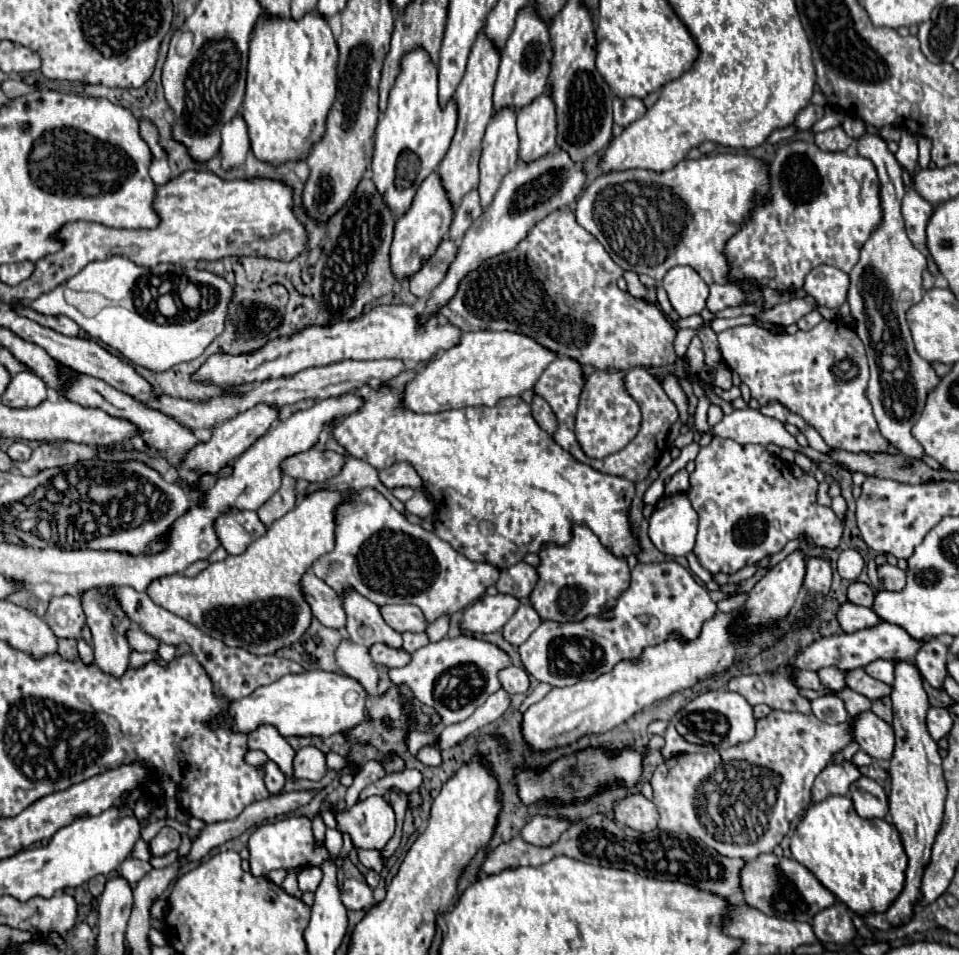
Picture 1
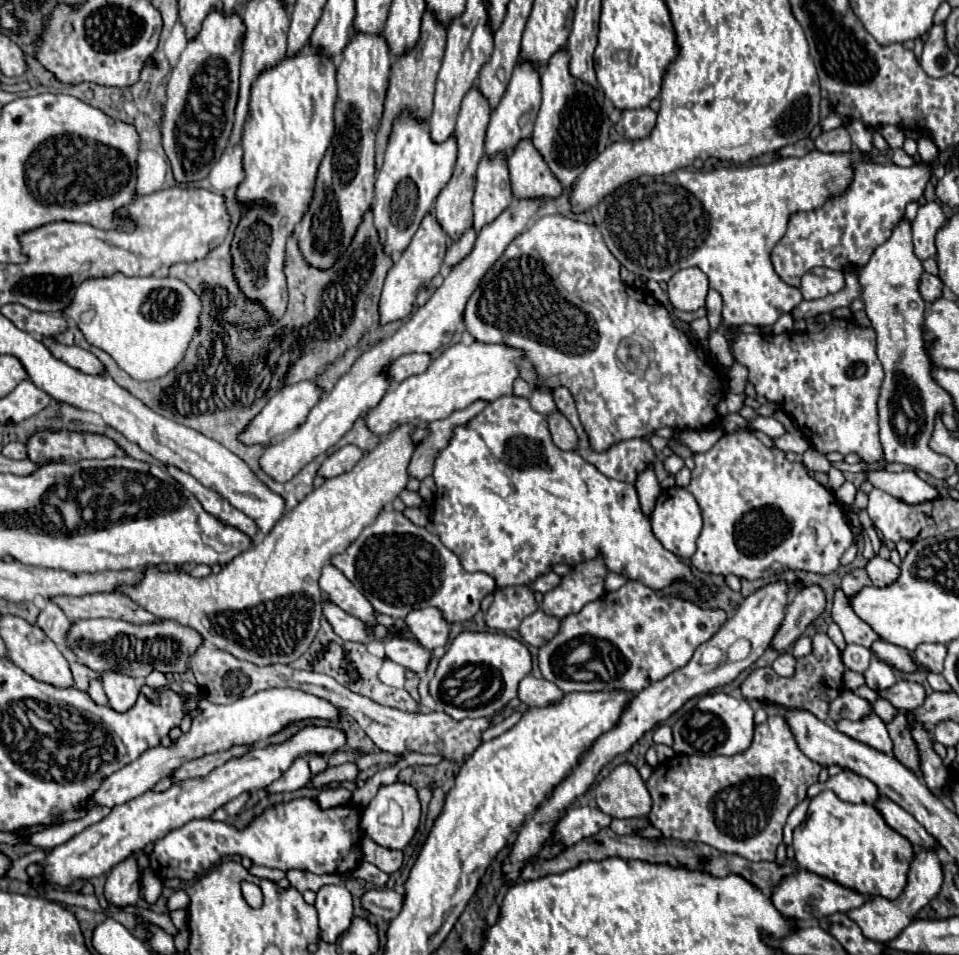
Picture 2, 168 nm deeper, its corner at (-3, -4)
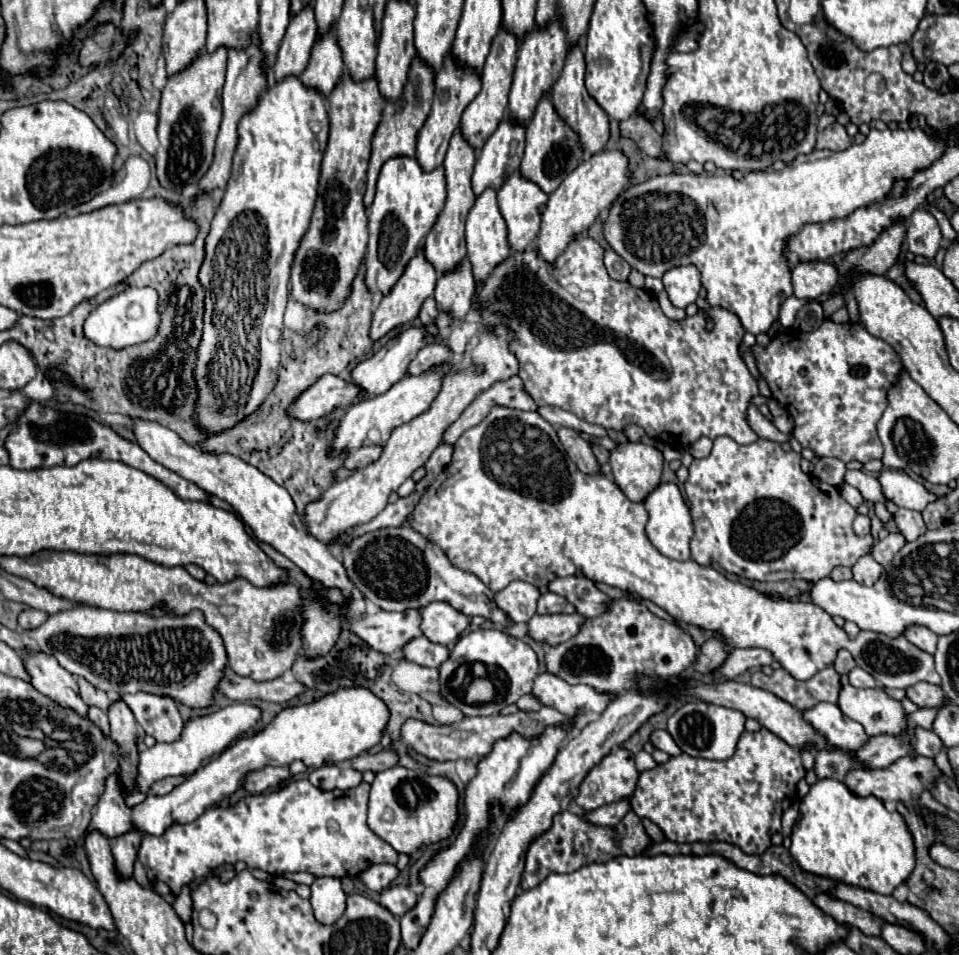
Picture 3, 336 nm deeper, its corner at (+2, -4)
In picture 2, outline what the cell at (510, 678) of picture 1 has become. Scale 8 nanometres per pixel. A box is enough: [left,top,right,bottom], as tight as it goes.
[518,676,564,708]

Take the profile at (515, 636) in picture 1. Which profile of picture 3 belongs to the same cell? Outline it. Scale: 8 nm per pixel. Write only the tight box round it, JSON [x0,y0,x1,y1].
[527,612,585,644]

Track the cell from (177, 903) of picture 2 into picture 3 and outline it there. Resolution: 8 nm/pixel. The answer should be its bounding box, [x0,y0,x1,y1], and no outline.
[137,780,399,896]

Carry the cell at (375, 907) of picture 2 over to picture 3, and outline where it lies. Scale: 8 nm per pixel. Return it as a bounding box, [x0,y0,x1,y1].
[379,886,419,918]

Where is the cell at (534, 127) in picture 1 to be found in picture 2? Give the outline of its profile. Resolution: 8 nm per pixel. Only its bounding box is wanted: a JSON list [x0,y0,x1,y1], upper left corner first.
[508,138,562,198]

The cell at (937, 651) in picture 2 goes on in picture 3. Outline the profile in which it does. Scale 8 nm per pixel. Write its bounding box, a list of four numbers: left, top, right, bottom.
[905,626,939,654]

